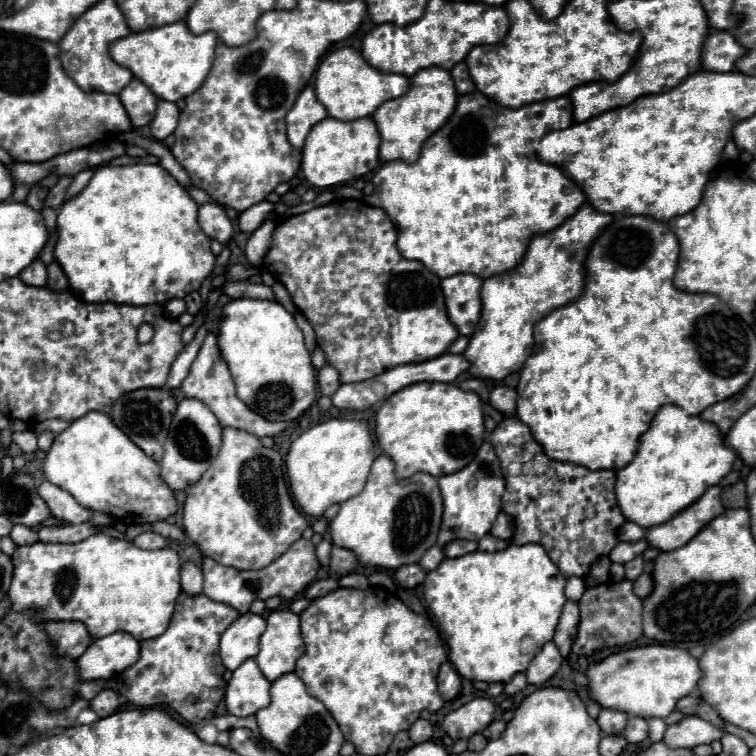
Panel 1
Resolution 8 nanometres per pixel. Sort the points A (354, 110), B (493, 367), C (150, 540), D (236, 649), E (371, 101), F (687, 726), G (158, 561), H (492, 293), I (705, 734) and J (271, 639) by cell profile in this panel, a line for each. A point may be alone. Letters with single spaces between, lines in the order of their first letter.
A E
B H
C
D
F I
G
J

